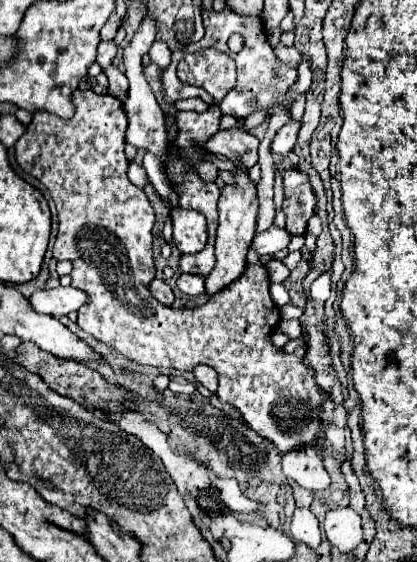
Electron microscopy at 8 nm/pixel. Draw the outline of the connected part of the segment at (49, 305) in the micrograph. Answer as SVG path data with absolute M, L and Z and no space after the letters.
M73 286L37 290L29 298L29 302L33 304L33 308L39 314L51 314L57 318L67 316L73 310L79 310L85 304L85 300L89 300L85 296L85 292L81 292L79 288L73 288Z

